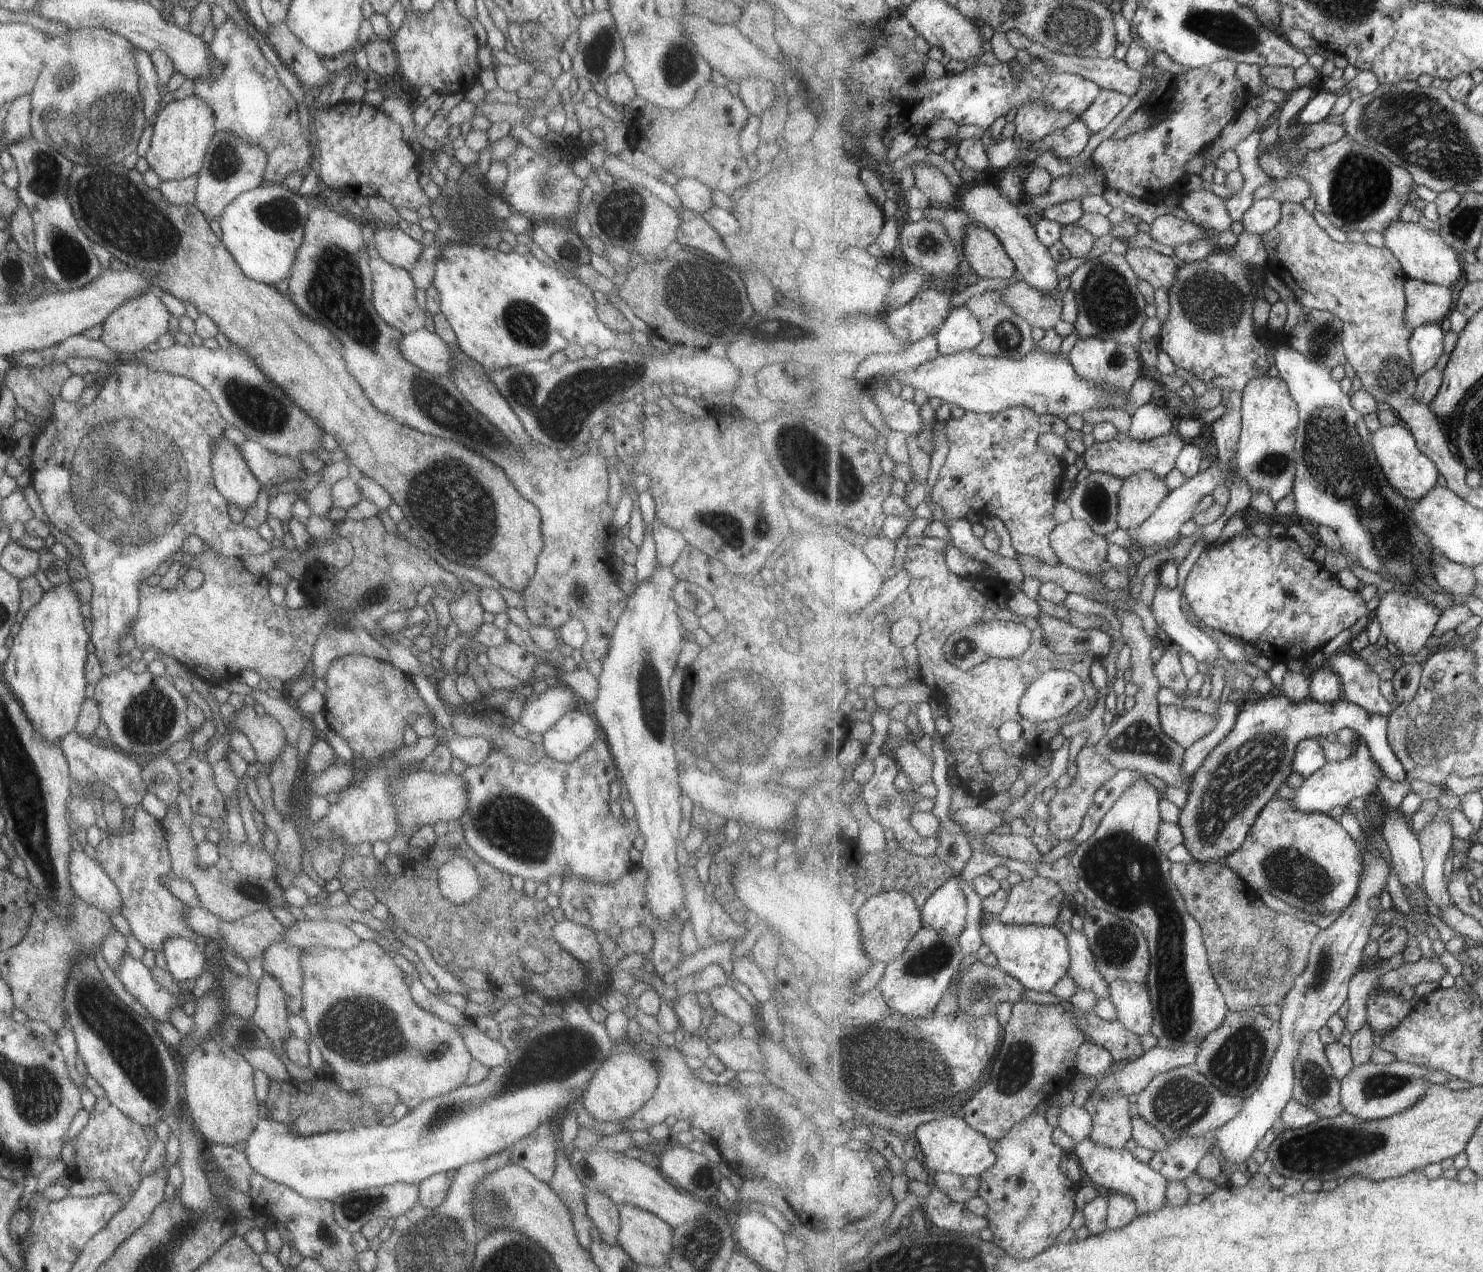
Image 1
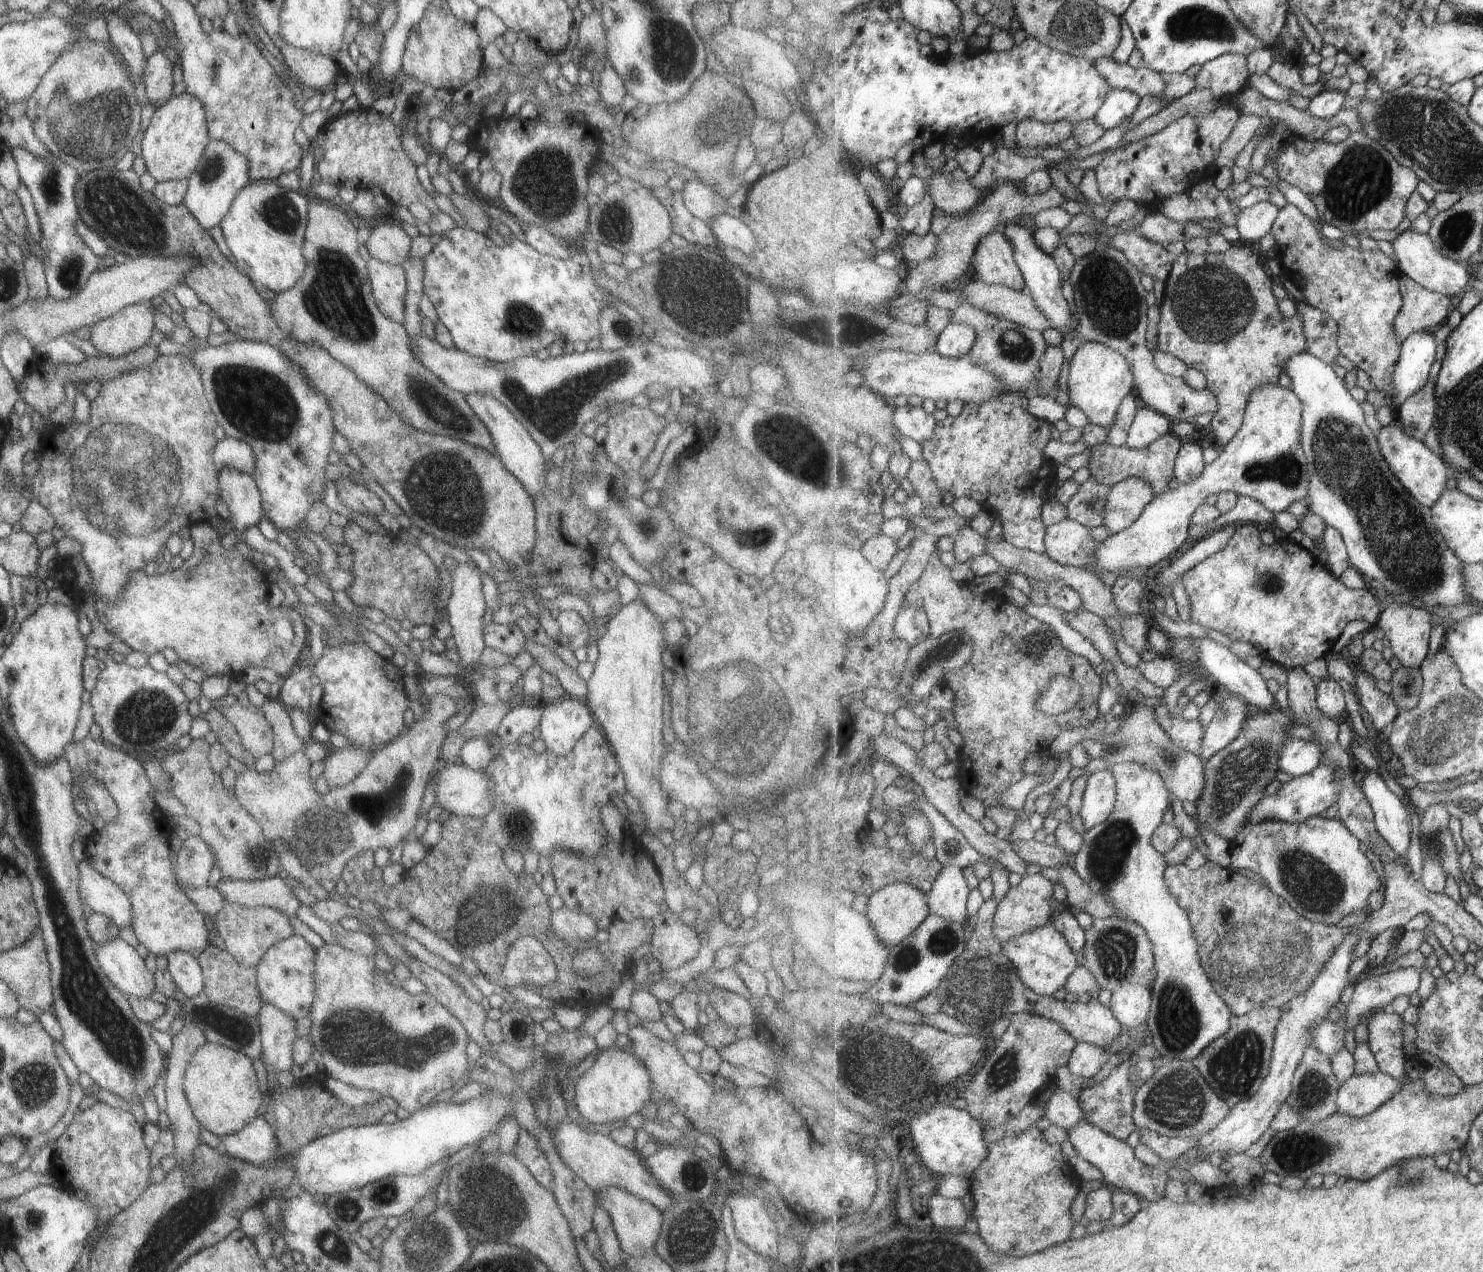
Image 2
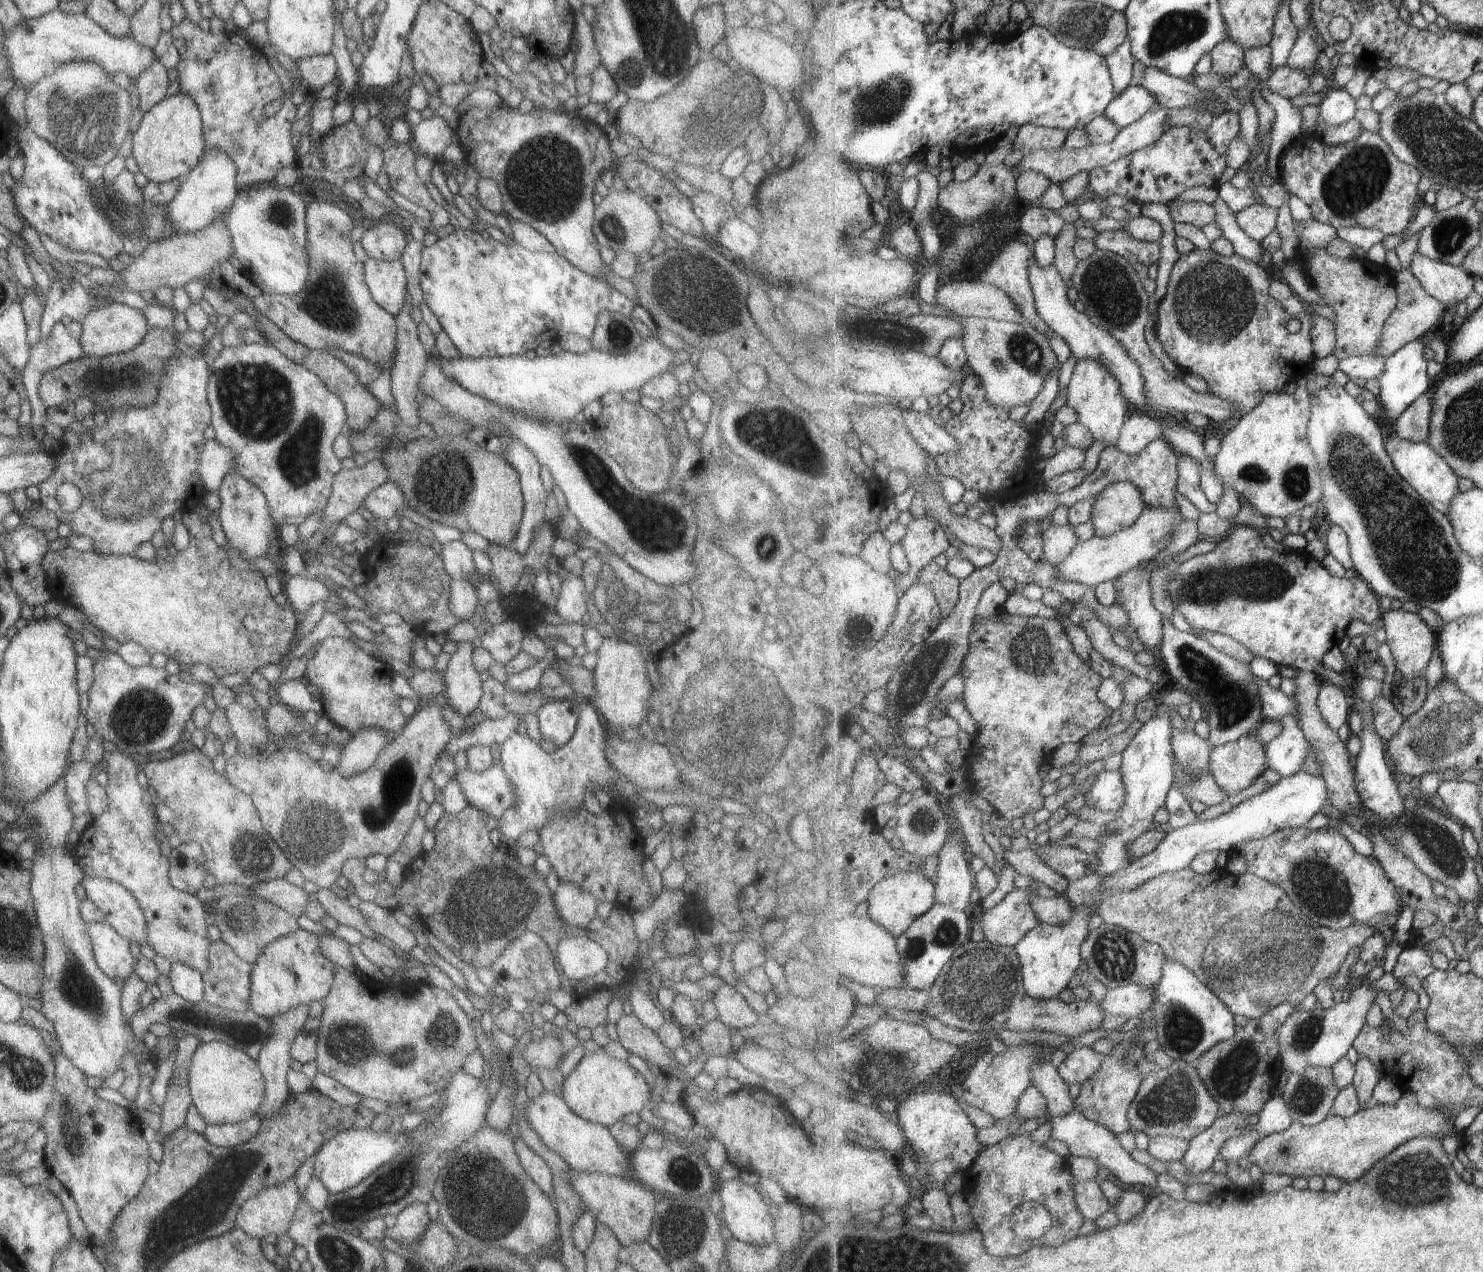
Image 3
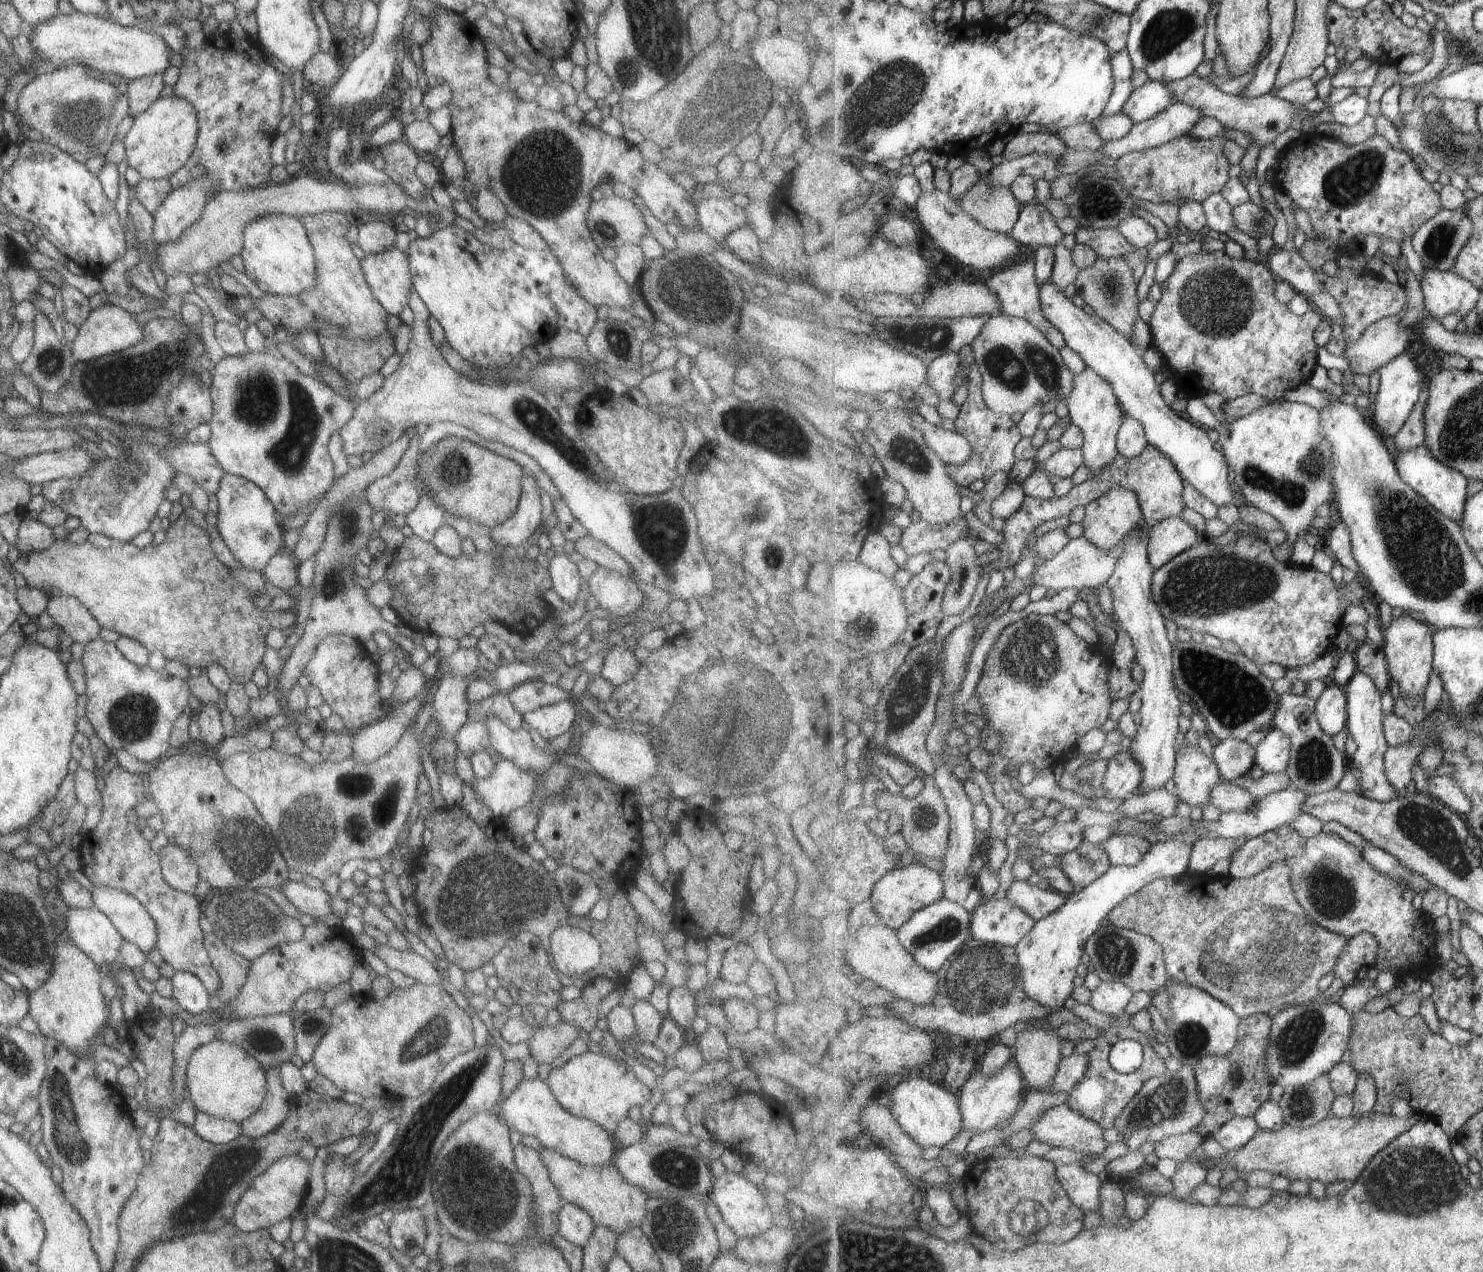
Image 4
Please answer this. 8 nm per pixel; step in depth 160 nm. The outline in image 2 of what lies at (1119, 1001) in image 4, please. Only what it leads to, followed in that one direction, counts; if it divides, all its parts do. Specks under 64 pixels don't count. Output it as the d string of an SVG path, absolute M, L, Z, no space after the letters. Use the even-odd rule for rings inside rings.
M1116 985L1110 1001L1111 1011L1126 1032L1149 1021L1152 1008L1152 990L1140 985Z

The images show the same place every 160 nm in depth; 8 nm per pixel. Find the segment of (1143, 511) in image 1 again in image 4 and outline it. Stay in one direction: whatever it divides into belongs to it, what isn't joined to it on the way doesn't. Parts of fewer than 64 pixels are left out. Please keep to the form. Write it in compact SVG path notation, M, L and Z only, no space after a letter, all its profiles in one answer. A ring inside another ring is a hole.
M1111 489L1102 497L1090 502L1085 507L1085 516L1081 521L1084 536L1102 549L1109 550L1117 546L1132 530L1139 526L1144 518L1138 494L1129 489Z

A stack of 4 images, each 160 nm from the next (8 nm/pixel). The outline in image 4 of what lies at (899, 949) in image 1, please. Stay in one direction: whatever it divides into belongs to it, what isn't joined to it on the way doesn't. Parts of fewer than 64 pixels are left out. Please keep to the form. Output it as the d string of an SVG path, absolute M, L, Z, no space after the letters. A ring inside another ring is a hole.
M922 864L899 867L889 872L874 885L871 896L874 909L881 917L881 925L895 931L906 925L914 917L914 914L943 898L945 898L944 880L941 873Z

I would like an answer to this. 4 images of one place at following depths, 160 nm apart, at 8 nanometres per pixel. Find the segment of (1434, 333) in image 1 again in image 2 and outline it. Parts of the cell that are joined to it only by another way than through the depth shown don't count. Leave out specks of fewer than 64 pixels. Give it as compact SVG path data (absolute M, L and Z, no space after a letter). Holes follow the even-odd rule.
M1431 332L1411 334L1402 342L1399 362L1393 372L1395 396L1389 400L1395 407L1399 408L1427 386L1431 366L1437 360L1437 346L1437 340Z

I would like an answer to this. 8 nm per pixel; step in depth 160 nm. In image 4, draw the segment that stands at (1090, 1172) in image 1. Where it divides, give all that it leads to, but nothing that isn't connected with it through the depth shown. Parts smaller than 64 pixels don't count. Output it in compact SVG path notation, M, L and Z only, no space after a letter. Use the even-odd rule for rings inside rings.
M1066 1102L1047 1109L1031 1126L1033 1138L1051 1146L1074 1150L1078 1155L1105 1154L1109 1143L1103 1138L1103 1127L1074 1111Z

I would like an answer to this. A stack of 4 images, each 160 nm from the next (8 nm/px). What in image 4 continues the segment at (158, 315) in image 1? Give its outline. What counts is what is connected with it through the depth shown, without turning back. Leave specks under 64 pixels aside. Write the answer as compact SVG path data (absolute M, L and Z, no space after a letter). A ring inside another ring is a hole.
M103 304L94 309L90 309L85 320L78 326L75 338L70 341L70 353L75 362L92 361L96 358L107 356L108 354L116 353L124 348L130 347L136 342L139 342L142 336L142 327L135 321L132 313L128 313L126 310L123 310L121 307L116 307L115 305Z

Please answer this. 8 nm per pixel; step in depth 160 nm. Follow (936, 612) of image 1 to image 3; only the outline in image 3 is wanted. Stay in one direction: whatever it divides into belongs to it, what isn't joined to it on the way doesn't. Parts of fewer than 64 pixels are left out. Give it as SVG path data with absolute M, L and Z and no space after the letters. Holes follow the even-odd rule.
M931 562L920 573L918 582L933 586L935 596L937 596L937 601L939 602L939 606L941 606L943 619L945 619L957 605L962 581L951 575L945 567ZM1009 615L1007 618L999 618L991 616L991 618L983 618L974 624L974 630L970 637L970 652L962 666L963 678L965 678L964 704L967 710L975 716L977 724L979 724L979 732L975 736L975 746L966 758L965 766L967 769L967 776L971 785L971 790L981 794L983 798L989 800L989 803L1001 814L1005 819L1015 820L1015 818L1023 818L1025 814L1043 808L1043 794L1041 788L1045 780L1041 780L1039 770L1043 762L1051 756L1051 753L1059 746L1065 743L1081 743L1081 740L1093 730L1101 728L1101 724L1111 716L1112 709L1103 704L1099 699L1099 688L1103 685L1103 678L1088 666L1075 650L1073 644L1067 636L1065 626L1059 620L1052 620L1051 618L1042 617L1025 617L1017 615Z

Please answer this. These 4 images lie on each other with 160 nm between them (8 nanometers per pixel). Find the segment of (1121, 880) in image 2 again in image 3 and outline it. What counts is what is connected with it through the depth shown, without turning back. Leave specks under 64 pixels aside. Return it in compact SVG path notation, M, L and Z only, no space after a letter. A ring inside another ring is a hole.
M1160 703L1157 706L1159 706L1157 714L1147 724L1143 724L1133 742L1123 753L1120 770L1127 788L1127 796L1125 804L1117 812L1117 820L1107 824L1105 834L1099 838L1101 848L1097 852L1097 858L1101 860L1101 864L1097 868L1097 873L1103 877L1111 876L1111 874L1125 870L1129 866L1127 846L1143 836L1145 832L1151 831L1153 824L1155 824L1157 810L1165 807L1165 800L1175 784L1176 757L1172 746L1175 728L1171 723L1171 712L1177 708ZM1166 961L1163 971L1163 978L1154 990L1157 1004L1151 1011L1157 1020L1158 1042L1173 1062L1183 1060L1195 1064L1213 1046L1235 1037L1236 1015L1216 992L1183 964Z

